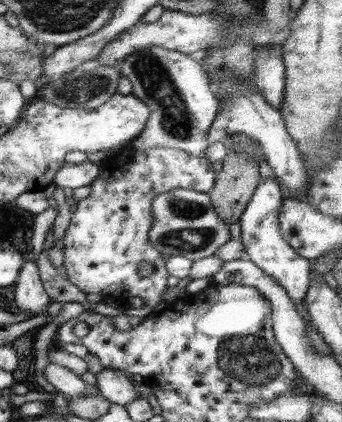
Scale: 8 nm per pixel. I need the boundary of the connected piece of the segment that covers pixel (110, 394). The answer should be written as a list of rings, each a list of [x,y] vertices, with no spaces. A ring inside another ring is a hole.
[[[102,369],[96,374],[96,387],[109,402],[125,406],[139,395],[137,386],[127,379],[123,371]]]

